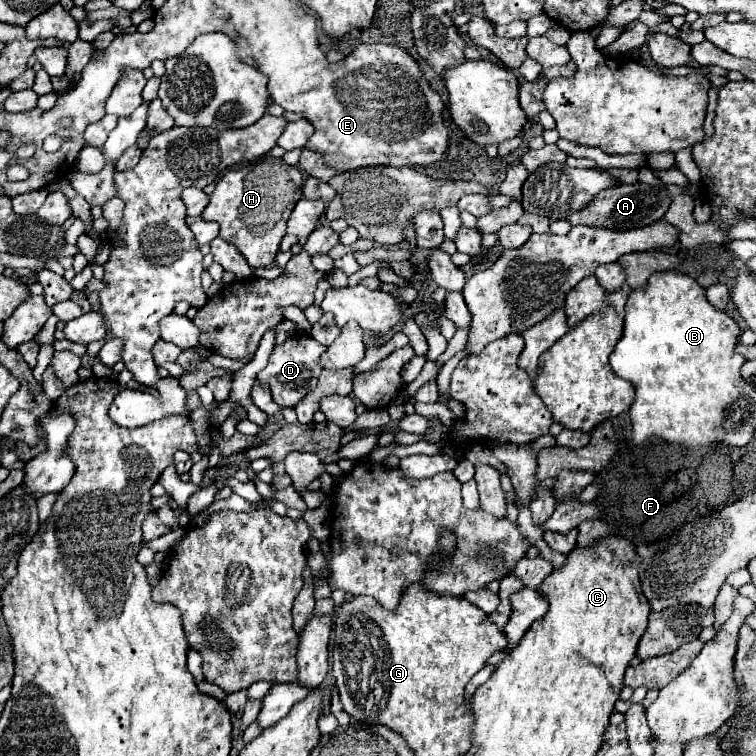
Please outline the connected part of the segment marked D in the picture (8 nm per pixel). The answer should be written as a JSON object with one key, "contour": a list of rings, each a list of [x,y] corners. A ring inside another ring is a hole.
{"contour":[[[296,334],[294,338],[286,340],[282,346],[274,348],[268,366],[258,374],[258,380],[270,382],[272,400],[276,404],[280,404],[280,406],[298,404],[298,400],[302,400],[302,396],[306,396],[306,392],[310,392],[310,388],[314,388],[314,384],[318,382],[318,374],[322,372],[318,358],[324,350],[326,350],[326,346],[316,342],[312,336]]]}

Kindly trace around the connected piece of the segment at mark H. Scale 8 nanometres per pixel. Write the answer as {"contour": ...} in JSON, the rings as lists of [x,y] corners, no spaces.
{"contour":[[[264,158],[226,172],[210,194],[210,204],[202,212],[202,218],[218,222],[220,238],[236,246],[252,268],[272,268],[284,238],[288,216],[300,198],[302,172],[278,158]]]}

